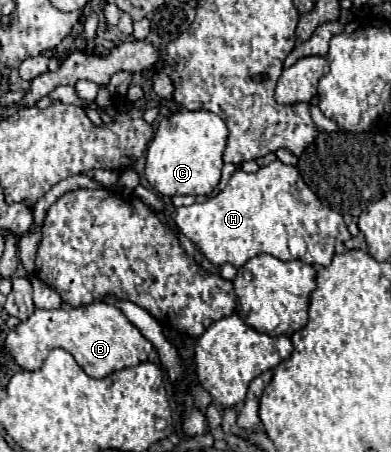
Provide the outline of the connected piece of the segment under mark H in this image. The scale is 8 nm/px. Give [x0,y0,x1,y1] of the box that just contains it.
[173,160,349,268]

